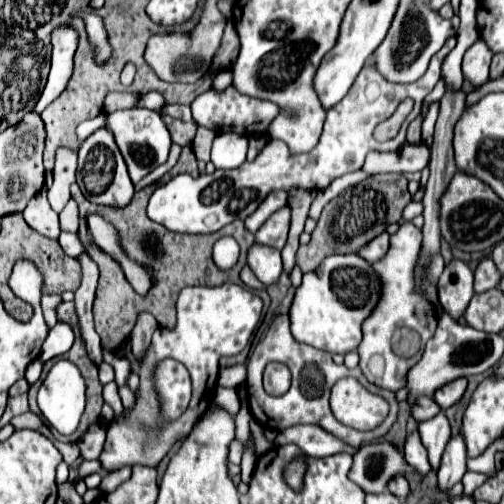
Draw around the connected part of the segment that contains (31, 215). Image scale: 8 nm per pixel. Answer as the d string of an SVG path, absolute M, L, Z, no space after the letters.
M41 189L31 199L31 203L23 211L23 217L37 233L41 233L49 239L59 239L59 235L61 235L59 215L47 203L47 189Z

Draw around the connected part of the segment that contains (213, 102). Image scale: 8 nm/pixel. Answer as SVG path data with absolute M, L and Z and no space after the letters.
M229 85L223 91L209 89L209 91L201 93L191 103L191 111L193 111L193 119L197 125L203 125L203 127L213 129L213 131L229 129L235 133L265 133L271 119L279 113L275 103L267 103L265 99L251 99L249 95L235 91L233 85Z

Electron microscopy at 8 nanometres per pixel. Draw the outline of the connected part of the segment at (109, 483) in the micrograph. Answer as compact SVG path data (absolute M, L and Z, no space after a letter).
M121 467L117 471L107 471L107 473L103 473L103 481L101 481L99 489L103 493L111 493L117 485L125 483L125 479L129 479L129 477L131 477L131 467Z

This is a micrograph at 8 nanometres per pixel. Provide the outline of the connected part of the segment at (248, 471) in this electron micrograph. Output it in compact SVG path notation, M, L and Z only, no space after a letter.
M245 451L245 455L243 455L243 461L241 461L241 479L243 479L245 483L249 483L249 481L251 481L251 475L253 475L255 461L257 461L257 457L255 457L251 451Z

